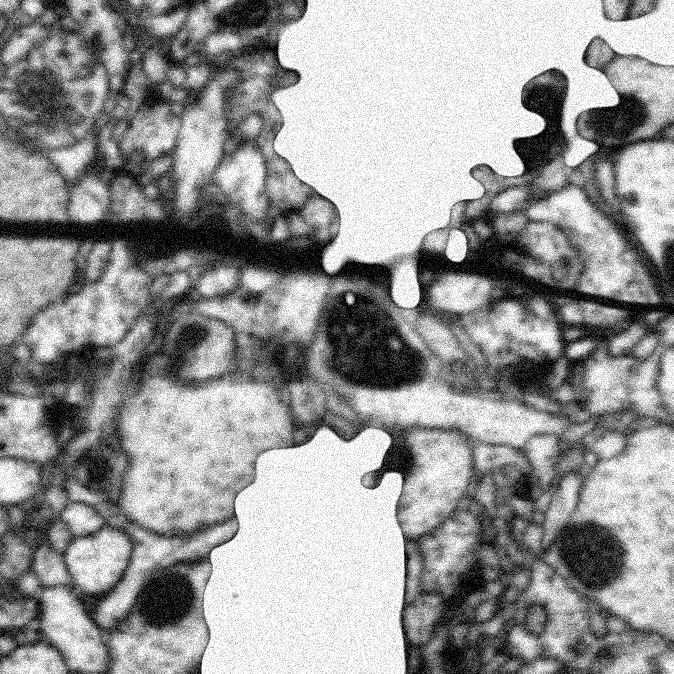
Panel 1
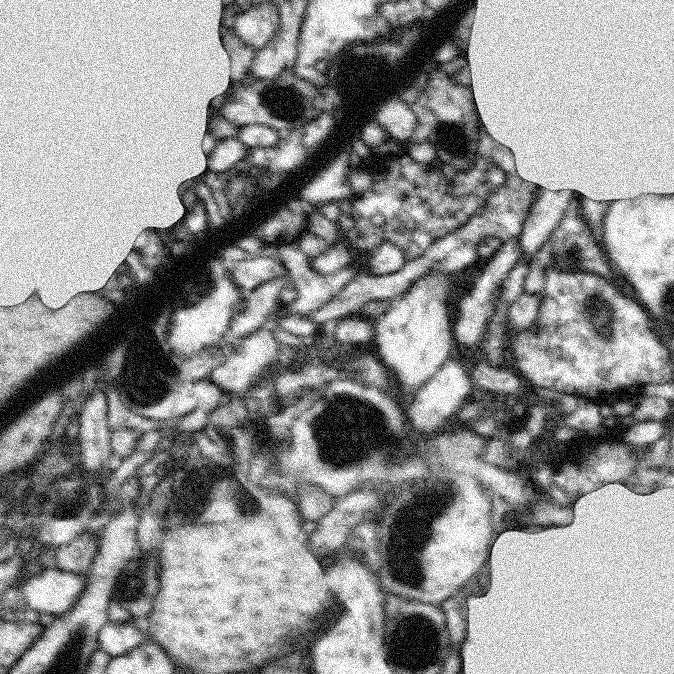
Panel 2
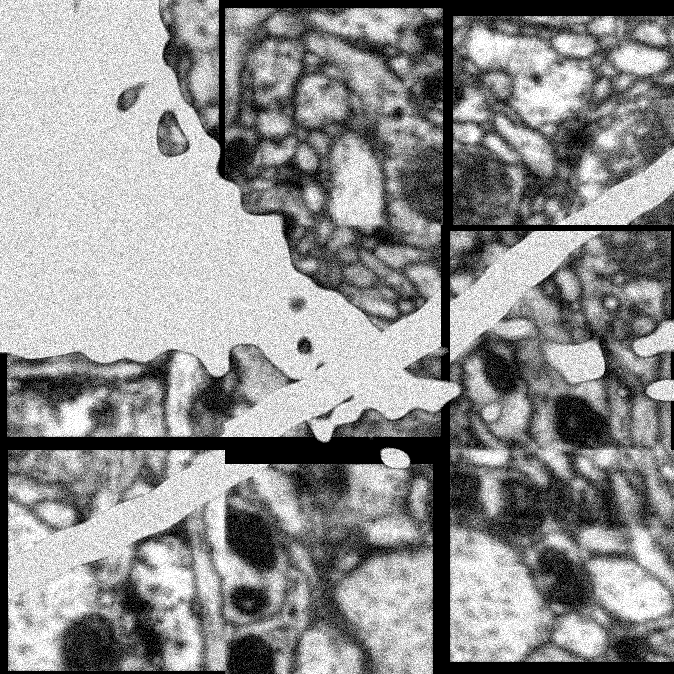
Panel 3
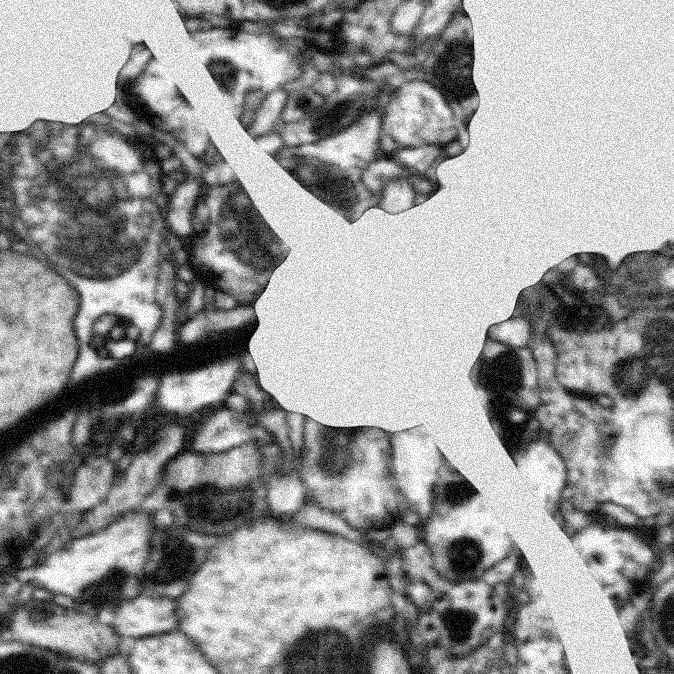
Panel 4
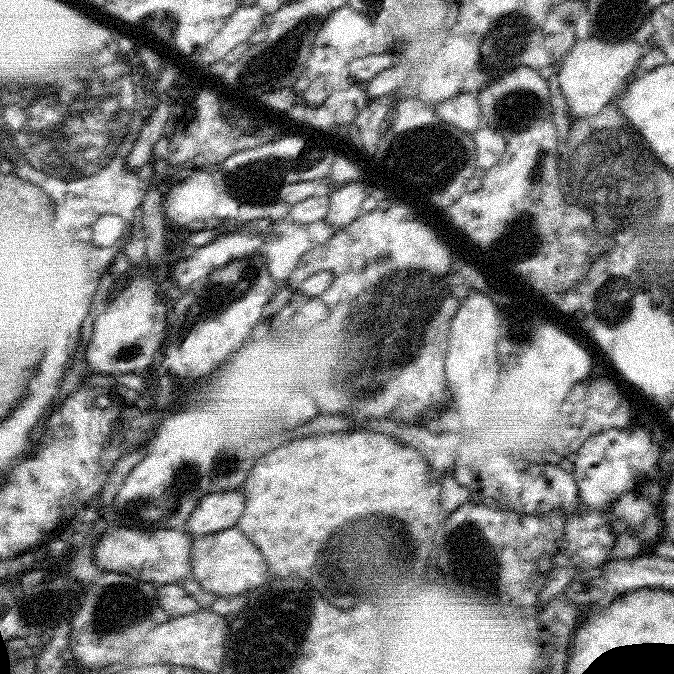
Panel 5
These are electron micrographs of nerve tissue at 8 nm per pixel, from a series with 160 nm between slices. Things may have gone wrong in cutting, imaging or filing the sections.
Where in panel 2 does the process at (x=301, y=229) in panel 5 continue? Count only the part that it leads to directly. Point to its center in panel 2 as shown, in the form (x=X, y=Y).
(x=313, y=291)

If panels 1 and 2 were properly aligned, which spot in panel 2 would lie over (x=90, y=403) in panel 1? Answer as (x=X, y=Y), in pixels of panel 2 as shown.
(x=110, y=523)

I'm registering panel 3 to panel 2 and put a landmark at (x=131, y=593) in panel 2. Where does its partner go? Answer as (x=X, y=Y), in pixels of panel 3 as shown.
(x=576, y=595)

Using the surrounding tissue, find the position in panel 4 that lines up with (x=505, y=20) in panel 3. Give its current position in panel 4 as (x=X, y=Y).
(x=248, y=14)

